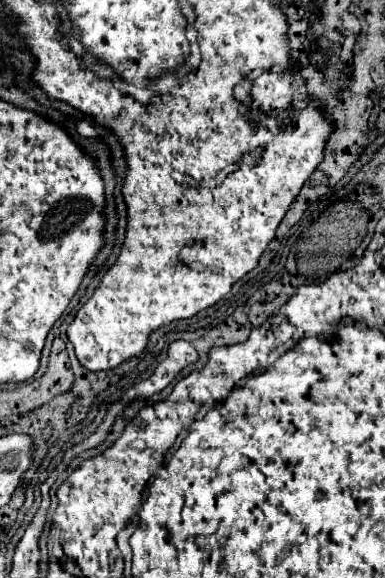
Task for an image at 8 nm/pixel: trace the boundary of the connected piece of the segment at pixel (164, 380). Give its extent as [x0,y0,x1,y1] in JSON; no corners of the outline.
[123,341,199,403]

